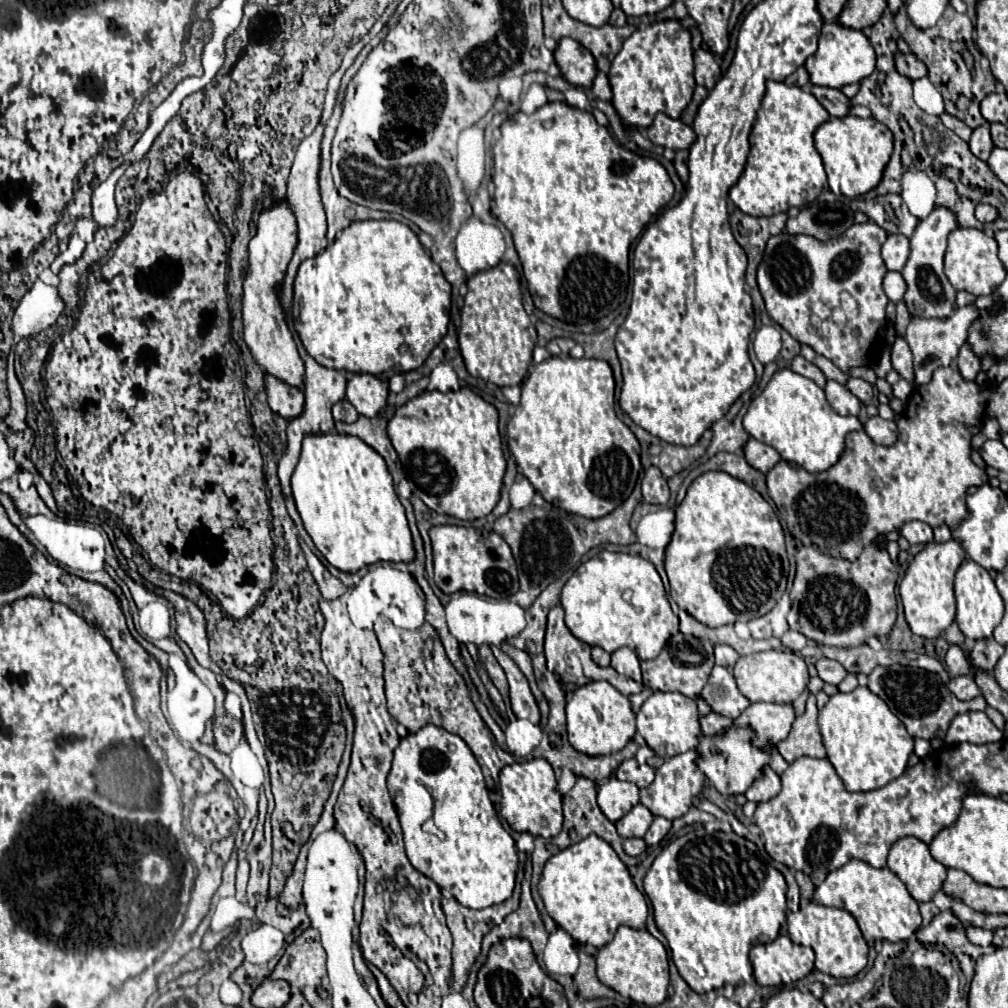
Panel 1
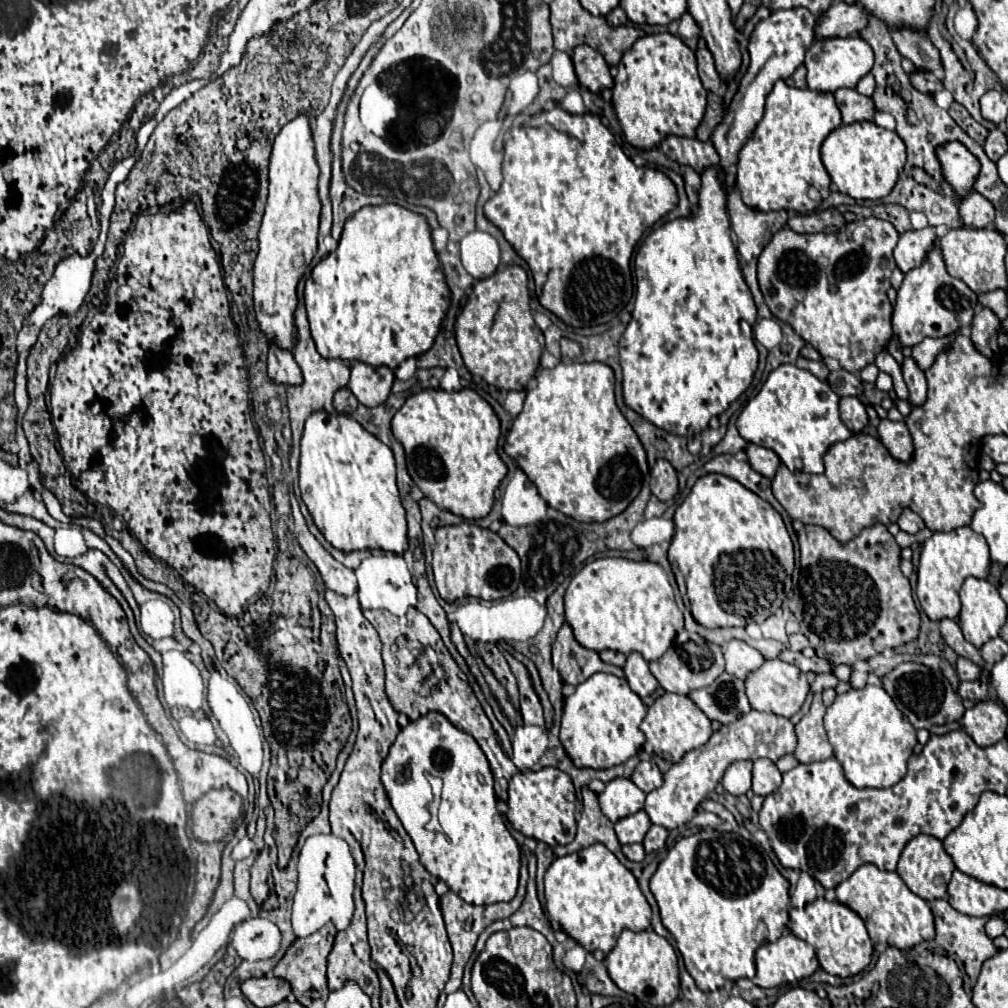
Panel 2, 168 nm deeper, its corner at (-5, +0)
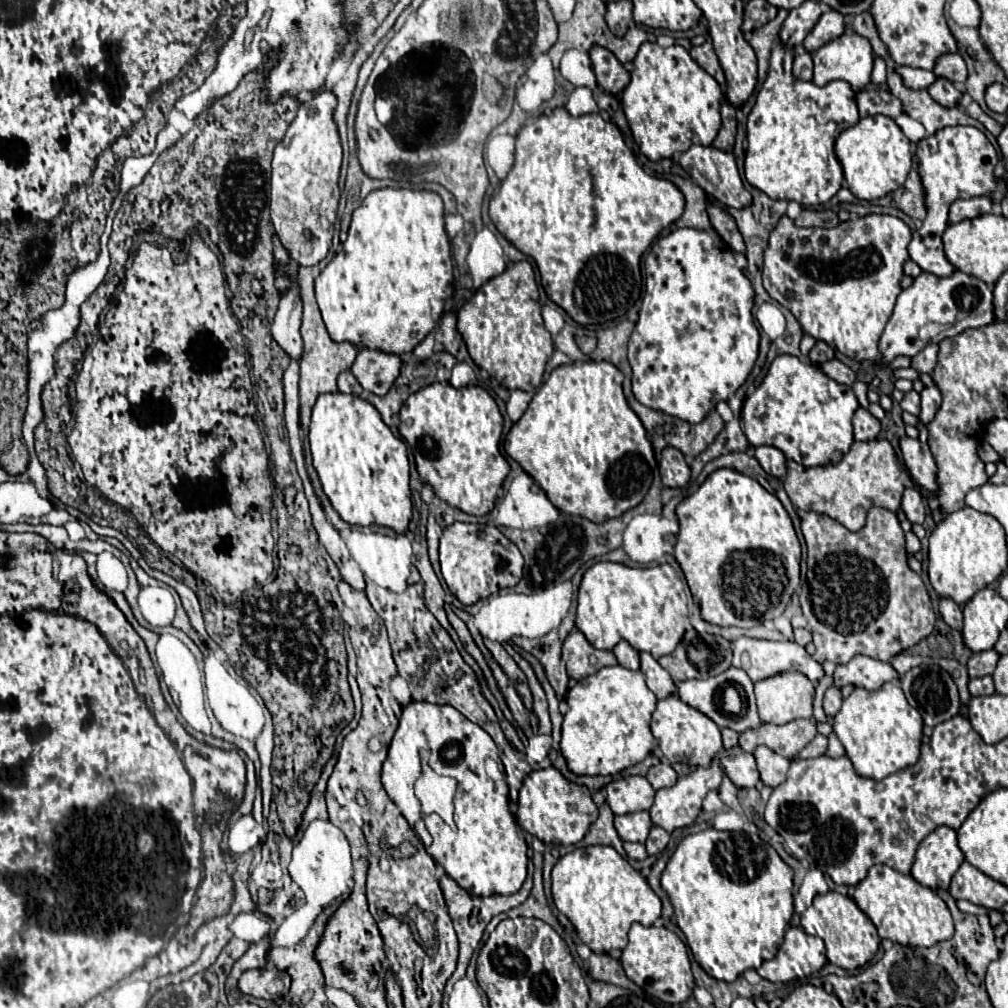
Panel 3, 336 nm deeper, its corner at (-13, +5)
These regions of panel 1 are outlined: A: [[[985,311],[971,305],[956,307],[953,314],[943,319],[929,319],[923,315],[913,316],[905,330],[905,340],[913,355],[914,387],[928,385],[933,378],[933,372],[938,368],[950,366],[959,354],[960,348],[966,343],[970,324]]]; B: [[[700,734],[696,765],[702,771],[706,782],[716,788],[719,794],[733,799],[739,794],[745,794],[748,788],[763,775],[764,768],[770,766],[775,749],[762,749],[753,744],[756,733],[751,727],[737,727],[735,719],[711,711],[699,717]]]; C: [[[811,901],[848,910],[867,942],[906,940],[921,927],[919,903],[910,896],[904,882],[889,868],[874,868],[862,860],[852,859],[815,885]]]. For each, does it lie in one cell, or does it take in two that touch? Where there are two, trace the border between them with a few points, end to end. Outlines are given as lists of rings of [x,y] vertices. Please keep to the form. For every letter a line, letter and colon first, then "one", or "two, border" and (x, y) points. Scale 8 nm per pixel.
A: one
B: one
C: one

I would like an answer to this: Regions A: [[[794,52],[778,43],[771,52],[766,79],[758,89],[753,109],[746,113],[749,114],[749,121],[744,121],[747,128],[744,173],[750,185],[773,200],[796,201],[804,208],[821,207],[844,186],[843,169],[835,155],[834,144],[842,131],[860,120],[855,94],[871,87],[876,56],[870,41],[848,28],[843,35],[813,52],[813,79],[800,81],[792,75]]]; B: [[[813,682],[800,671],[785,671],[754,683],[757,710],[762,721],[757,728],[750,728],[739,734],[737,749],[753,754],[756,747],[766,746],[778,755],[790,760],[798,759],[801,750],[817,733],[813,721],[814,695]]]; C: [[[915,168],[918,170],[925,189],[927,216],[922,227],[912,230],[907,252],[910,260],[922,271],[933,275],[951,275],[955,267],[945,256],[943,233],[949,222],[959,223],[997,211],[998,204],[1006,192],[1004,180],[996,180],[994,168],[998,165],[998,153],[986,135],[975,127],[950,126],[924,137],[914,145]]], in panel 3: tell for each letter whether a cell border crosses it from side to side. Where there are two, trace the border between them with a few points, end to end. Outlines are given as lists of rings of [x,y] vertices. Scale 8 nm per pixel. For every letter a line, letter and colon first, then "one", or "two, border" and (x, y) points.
A: two, border (812, 82), (821, 86), (830, 80), (840, 79), (844, 80), (856, 91)
B: two, border (812, 719), (800, 717), (793, 718), (784, 723), (761, 722)
C: two, border (997, 205), (989, 195), (972, 196), (970, 198), (960, 197), (948, 209), (949, 221)

